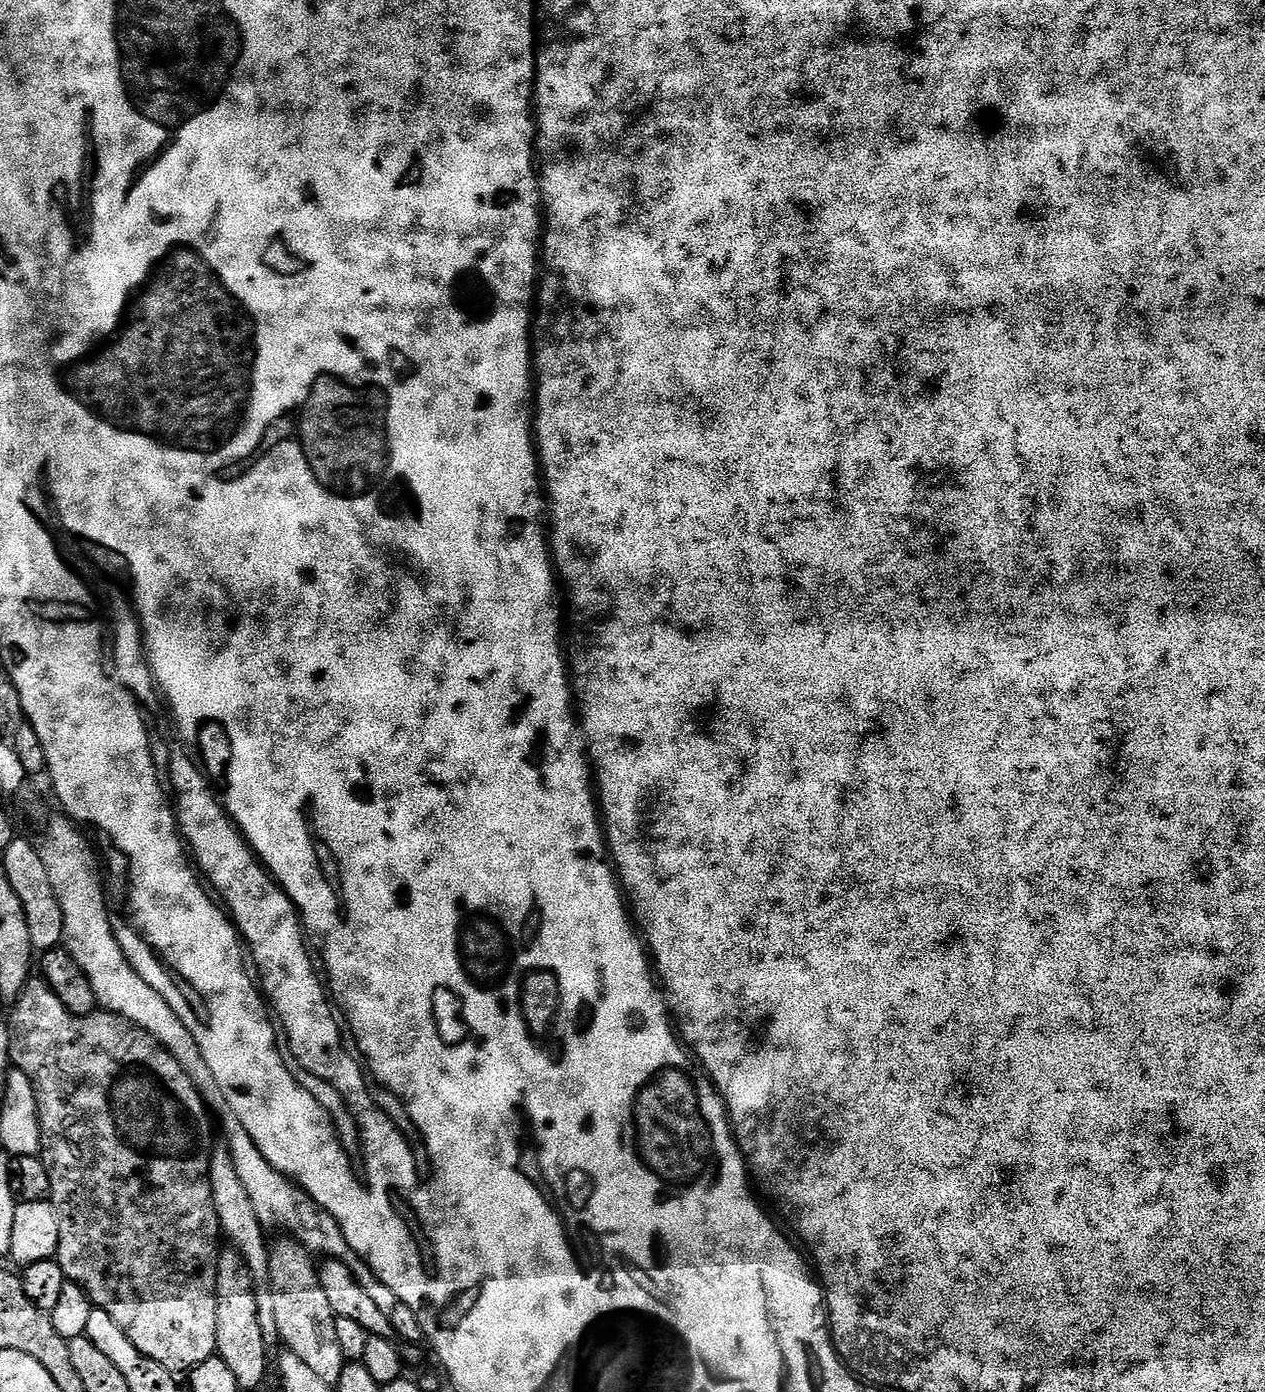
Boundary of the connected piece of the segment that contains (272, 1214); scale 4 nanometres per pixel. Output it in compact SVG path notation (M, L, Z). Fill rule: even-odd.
M231 1110L225 1111L224 1128L228 1131L226 1147L234 1158L234 1170L238 1170L238 1178L242 1178L242 1186L246 1186L246 1194L250 1194L250 1202L253 1203L262 1225L266 1228L274 1226L290 1230L289 1233L317 1257L340 1260L346 1266L350 1266L352 1272L359 1273L362 1268L361 1261L346 1242L338 1222L329 1212L325 1208L320 1208L299 1184L283 1176L266 1160L244 1129L242 1122L238 1122L238 1118Z

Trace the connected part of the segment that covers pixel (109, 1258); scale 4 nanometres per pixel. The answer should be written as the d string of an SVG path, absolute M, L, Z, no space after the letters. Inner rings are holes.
M29 979L16 1003L11 1005L10 1012L12 1017L6 1020L8 1059L15 1071L26 1074L36 1095L36 1109L40 1119L40 1152L50 1174L50 1202L56 1207L60 1223L58 1250L54 1258L62 1266L65 1277L78 1285L92 1299L95 1307L106 1310L106 1314L118 1322L122 1334L126 1334L126 1338L130 1338L130 1342L134 1342L134 1346L138 1346L146 1358L154 1358L158 1366L166 1366L166 1370L173 1374L191 1373L192 1369L216 1355L218 1330L216 1271L222 1251L222 1233L208 1181L208 1161L214 1144L212 1124L208 1121L209 1105L200 1095L196 1083L188 1077L188 1071L144 1029L122 1016L103 1010L94 1011L89 1016L70 1014L62 1002L58 1002L58 994L54 994L54 990L50 990L43 979Z

